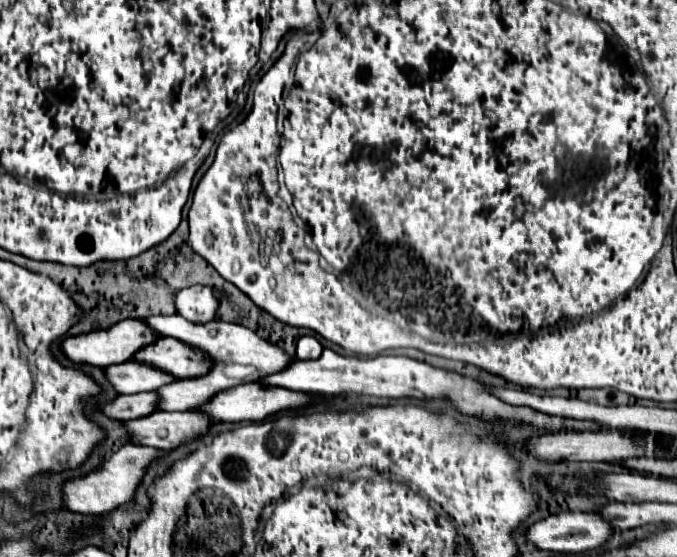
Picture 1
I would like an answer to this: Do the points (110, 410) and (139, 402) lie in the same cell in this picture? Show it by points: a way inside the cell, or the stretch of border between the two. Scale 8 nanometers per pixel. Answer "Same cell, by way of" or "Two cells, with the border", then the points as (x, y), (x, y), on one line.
Same cell, by way of (120, 404)

